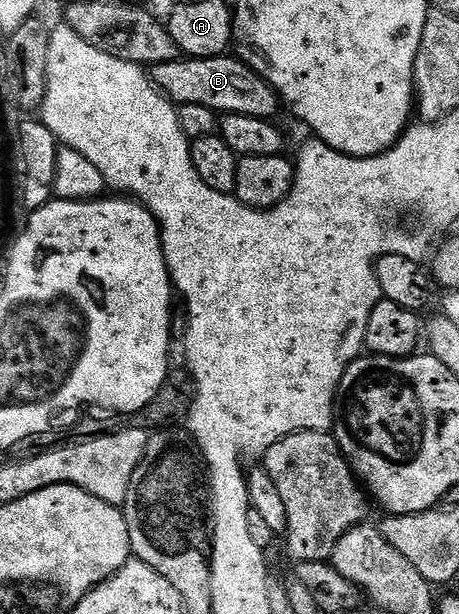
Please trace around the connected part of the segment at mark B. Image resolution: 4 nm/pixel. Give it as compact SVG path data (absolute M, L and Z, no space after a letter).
M234 54L203 60L179 58L153 65L148 75L154 81L155 88L175 105L208 106L208 110L215 114L235 112L261 120L274 120L280 109L278 91Z

